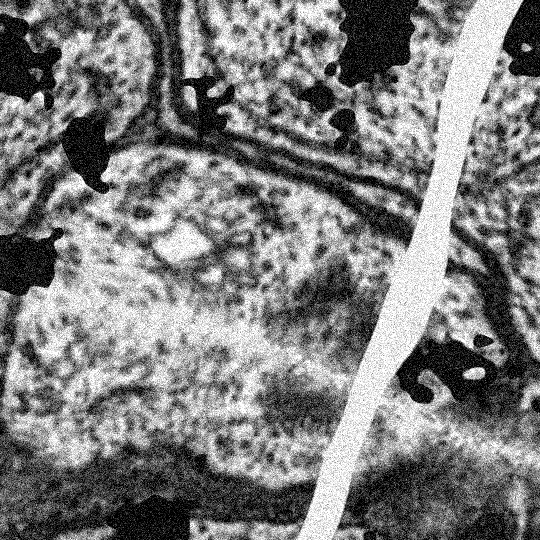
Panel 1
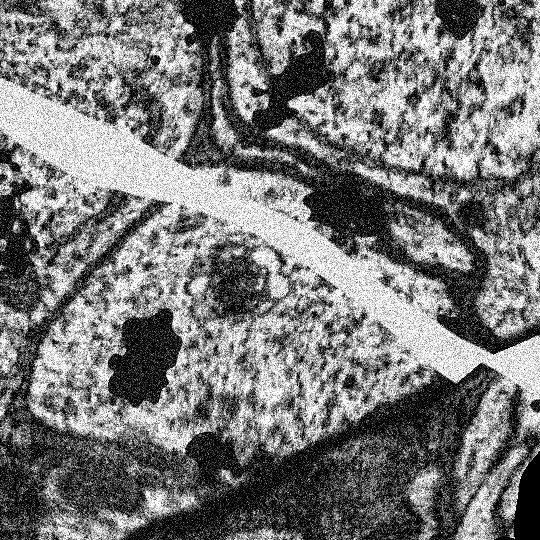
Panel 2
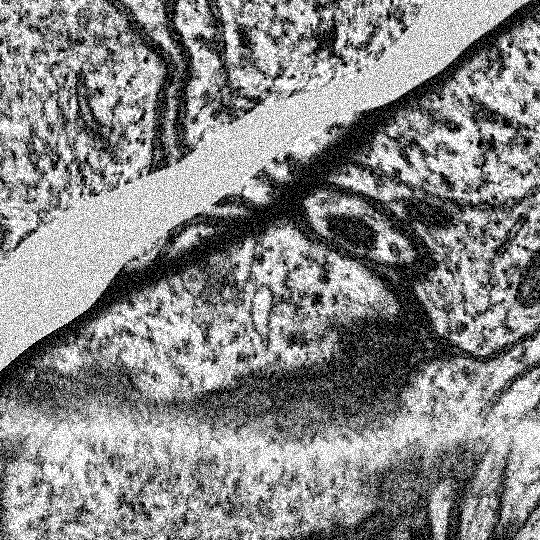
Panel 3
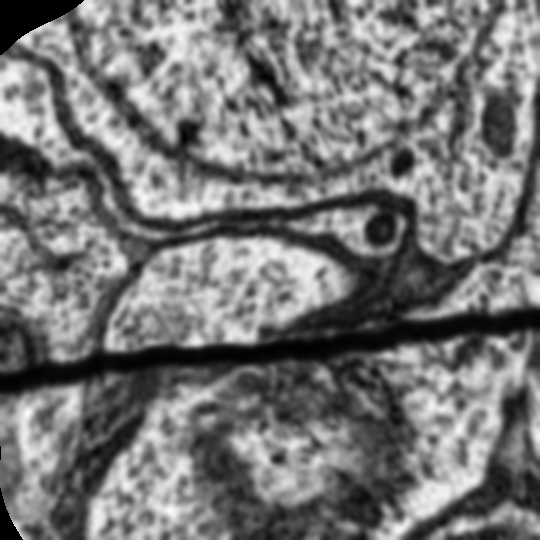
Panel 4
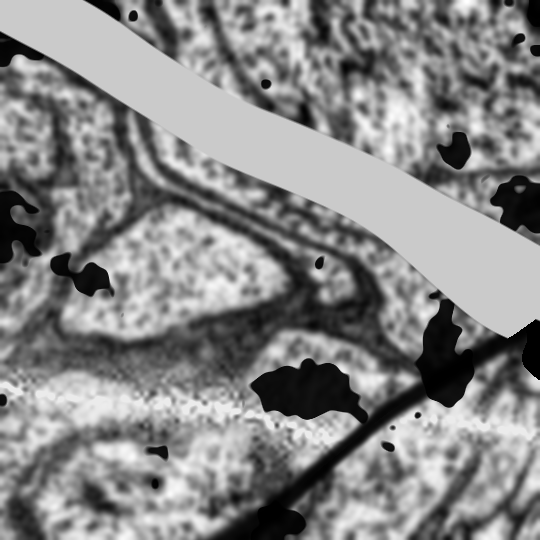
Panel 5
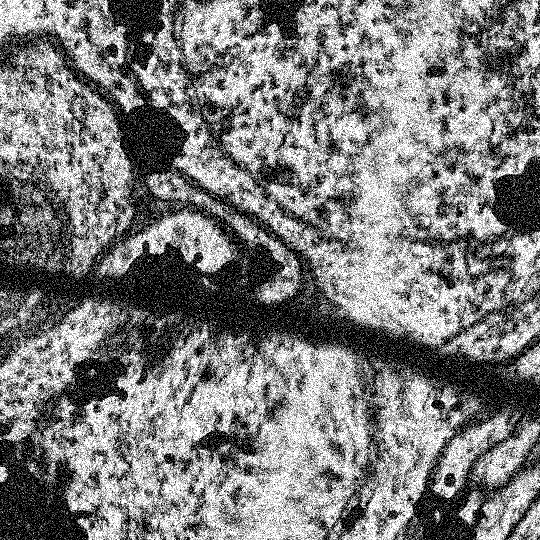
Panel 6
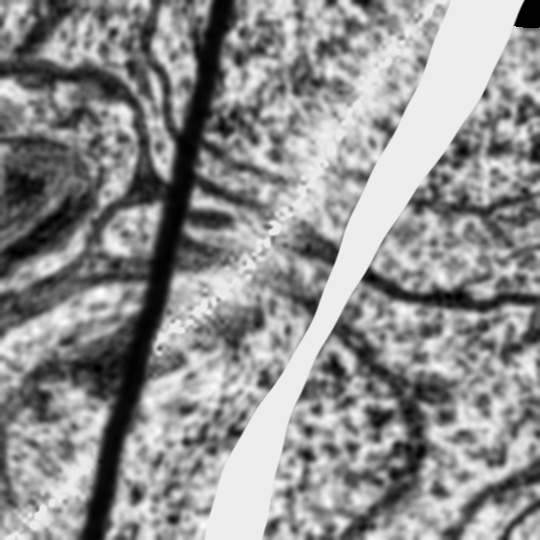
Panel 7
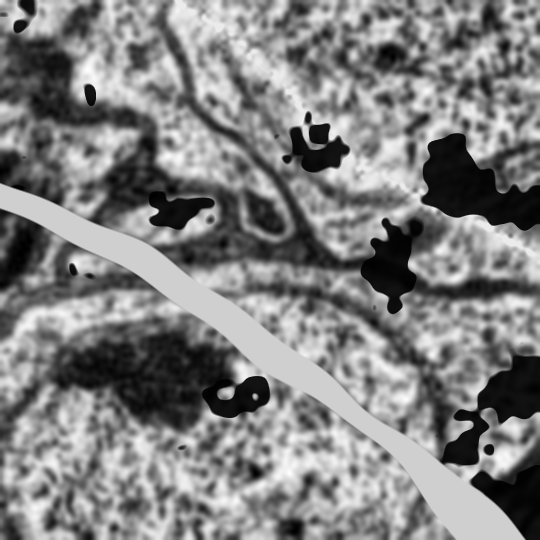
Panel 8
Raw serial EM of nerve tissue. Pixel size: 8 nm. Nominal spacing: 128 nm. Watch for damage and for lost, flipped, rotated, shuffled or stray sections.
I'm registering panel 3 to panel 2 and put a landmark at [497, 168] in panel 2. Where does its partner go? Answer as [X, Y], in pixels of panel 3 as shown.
[478, 191]

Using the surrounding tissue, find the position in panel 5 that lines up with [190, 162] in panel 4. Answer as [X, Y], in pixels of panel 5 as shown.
[247, 78]

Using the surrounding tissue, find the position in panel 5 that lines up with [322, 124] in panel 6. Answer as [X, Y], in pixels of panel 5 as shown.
[345, 49]

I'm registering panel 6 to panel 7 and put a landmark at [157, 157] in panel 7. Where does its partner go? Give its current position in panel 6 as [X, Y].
[139, 180]

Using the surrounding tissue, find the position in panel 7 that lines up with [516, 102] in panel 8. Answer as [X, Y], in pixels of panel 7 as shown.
[523, 154]

